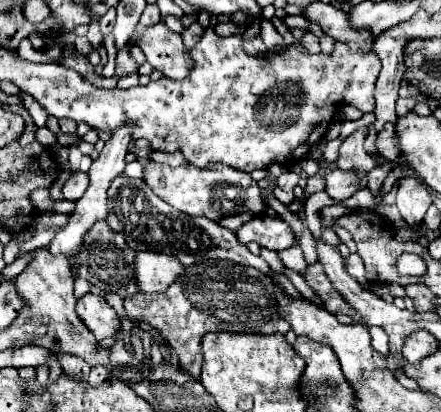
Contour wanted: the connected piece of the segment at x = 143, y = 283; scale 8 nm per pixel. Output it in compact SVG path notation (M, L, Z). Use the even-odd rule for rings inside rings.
M137 252L135 254L135 280L143 294L165 292L183 270L181 262L171 254Z

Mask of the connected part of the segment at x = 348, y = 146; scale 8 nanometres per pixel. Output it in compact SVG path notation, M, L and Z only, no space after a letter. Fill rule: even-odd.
M359 128L349 138L343 140L339 148L339 158L337 158L337 168L343 172L357 174L359 180L365 178L369 170L375 166L373 158L363 148L363 140L365 140L365 128Z

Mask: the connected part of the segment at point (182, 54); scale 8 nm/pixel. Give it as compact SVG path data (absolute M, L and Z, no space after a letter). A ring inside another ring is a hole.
M163 22L147 26L143 32L139 32L135 44L143 50L147 62L167 78L179 80L189 74L189 48L183 44L181 36L177 32L171 32Z

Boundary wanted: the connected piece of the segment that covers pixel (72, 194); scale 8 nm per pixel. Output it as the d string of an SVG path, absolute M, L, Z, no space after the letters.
M75 172L75 174L71 174L71 178L61 186L61 192L63 192L63 196L65 196L67 200L75 202L75 200L79 200L79 196L83 196L83 192L87 190L87 184L89 184L87 174Z

